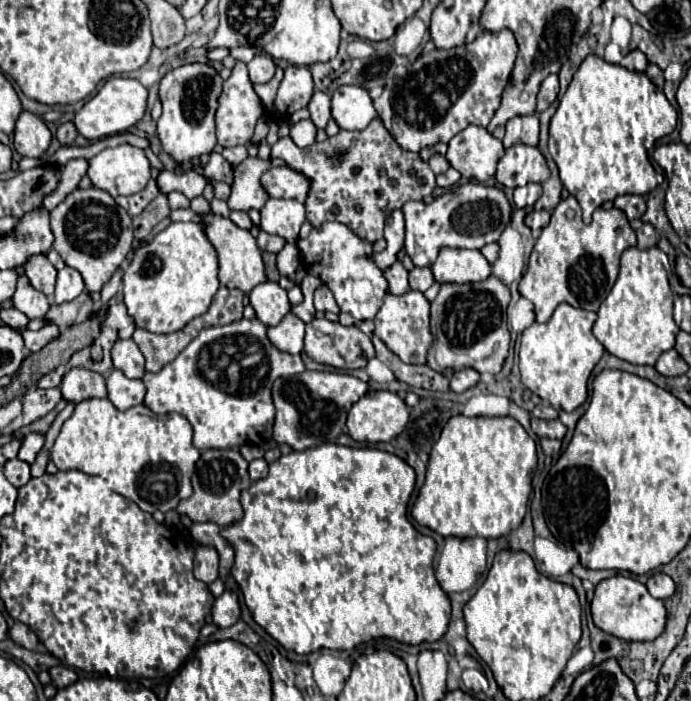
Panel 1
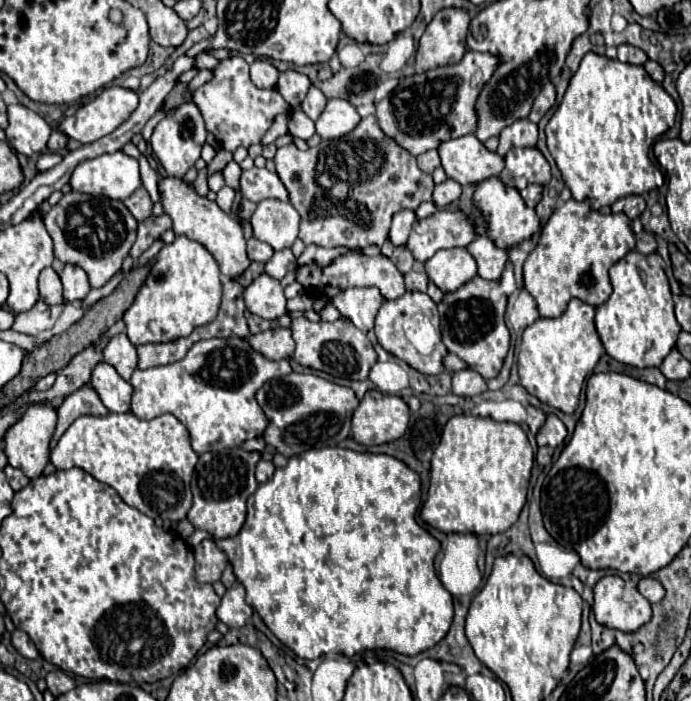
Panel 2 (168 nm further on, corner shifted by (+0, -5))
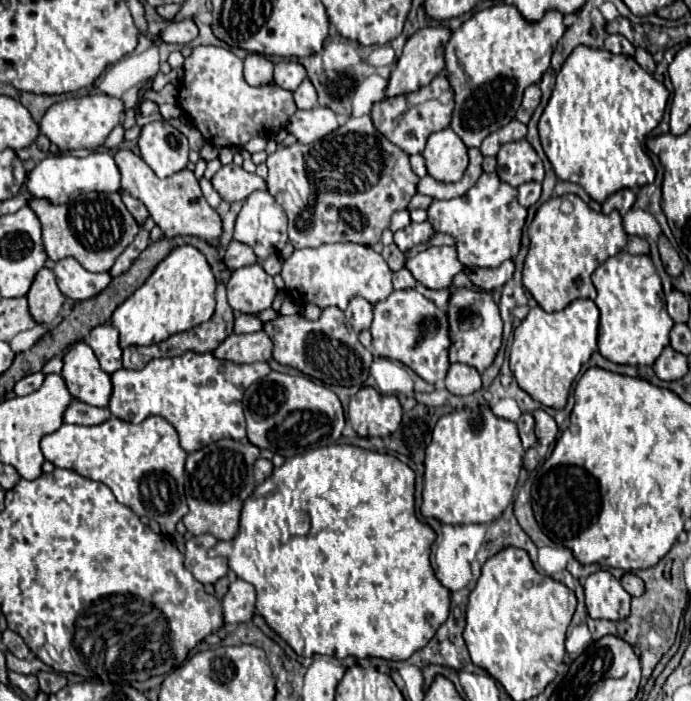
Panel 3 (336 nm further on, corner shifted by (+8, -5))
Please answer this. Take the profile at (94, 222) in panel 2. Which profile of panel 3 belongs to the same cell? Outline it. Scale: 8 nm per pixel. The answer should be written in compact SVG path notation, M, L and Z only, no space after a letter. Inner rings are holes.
M90 192L64 206L52 206L48 200L30 200L28 206L42 222L48 256L54 262L62 260L64 256L74 256L82 264L82 268L90 272L108 272L116 262L116 256L126 250L126 246L140 230L140 226L124 206L120 192Z

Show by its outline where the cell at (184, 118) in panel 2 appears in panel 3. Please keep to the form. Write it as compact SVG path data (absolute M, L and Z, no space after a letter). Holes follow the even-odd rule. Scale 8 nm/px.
M150 122L142 126L138 138L142 160L154 170L158 178L168 178L188 164L188 140L168 122Z

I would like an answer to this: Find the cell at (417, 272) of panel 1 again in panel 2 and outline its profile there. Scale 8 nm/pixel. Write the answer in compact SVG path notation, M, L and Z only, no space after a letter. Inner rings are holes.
M416 268L412 272L408 272L406 276L406 290L418 290L418 292L426 292L428 288L428 276L424 270Z

